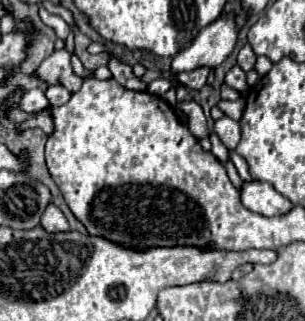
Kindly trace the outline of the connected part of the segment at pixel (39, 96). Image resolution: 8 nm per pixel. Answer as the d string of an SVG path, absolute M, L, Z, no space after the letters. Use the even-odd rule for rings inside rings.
M34 88L30 92L26 92L18 104L18 108L22 108L24 112L38 112L42 108L48 108L48 100L44 96L44 92L40 88Z

